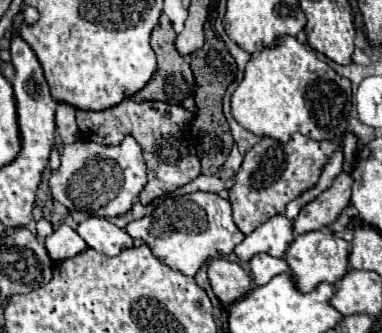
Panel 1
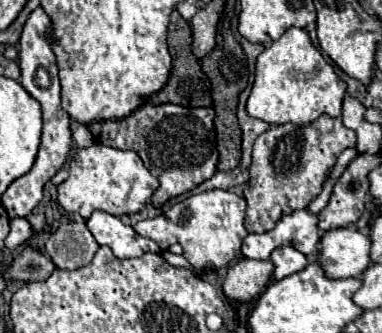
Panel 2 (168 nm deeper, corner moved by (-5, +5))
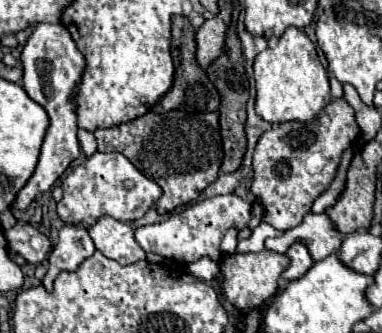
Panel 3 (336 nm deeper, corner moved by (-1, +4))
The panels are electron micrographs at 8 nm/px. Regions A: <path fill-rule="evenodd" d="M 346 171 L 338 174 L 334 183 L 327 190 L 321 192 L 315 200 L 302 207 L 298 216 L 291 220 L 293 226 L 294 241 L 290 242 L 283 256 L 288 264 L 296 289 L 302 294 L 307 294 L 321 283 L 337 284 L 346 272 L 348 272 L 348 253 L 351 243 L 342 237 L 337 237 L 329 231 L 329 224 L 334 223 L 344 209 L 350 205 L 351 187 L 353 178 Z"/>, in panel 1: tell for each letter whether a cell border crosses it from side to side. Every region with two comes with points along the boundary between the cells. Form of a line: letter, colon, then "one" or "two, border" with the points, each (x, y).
A: two, border (327, 228), (313, 229), (295, 235)

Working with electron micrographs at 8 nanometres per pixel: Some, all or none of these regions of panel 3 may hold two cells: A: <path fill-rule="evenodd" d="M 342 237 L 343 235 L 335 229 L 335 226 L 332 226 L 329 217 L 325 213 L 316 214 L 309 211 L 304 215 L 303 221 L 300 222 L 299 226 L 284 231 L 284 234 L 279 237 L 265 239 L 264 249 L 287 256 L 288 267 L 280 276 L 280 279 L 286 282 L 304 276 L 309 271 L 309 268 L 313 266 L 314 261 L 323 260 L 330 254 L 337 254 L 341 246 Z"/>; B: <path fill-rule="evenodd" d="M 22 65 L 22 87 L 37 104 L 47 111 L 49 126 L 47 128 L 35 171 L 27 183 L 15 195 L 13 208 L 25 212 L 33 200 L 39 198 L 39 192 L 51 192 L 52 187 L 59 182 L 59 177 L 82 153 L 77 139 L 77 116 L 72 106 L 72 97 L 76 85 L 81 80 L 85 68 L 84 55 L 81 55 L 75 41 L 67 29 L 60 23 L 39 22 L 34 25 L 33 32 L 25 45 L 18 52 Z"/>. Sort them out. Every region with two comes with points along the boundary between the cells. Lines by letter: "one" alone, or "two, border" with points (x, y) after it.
A: two, border (284, 253), (291, 244), (298, 241), (314, 260)
B: one

